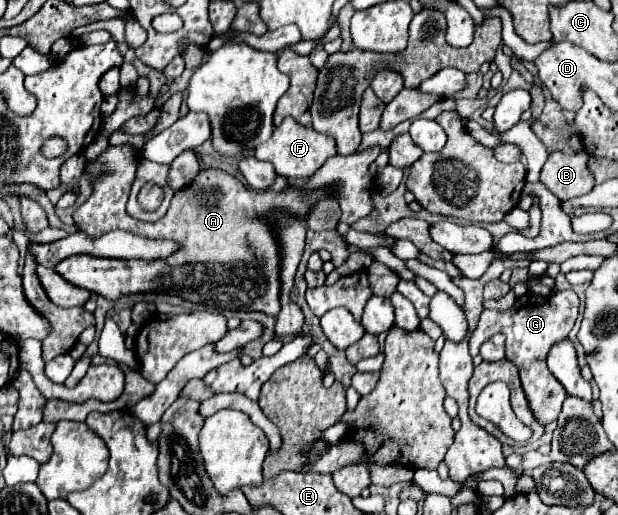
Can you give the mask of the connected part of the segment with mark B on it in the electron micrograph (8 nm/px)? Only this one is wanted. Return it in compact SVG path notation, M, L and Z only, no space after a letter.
M549 153L549 159L541 169L541 183L561 201L589 193L593 189L593 175L587 167L585 153Z

